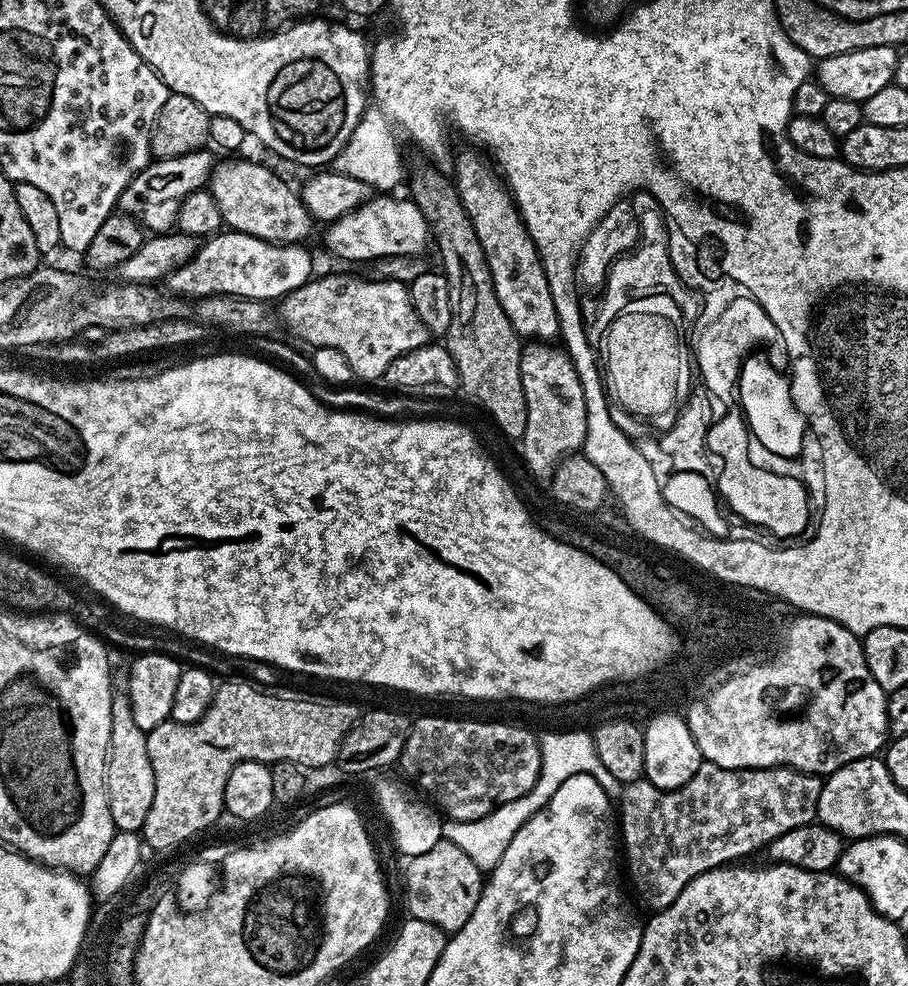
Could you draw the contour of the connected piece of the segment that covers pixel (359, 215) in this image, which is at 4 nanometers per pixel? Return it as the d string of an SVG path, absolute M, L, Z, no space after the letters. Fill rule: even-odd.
M373 198L365 202L363 208L355 208L350 210L348 216L338 218L334 223L327 225L324 236L324 244L328 248L332 248L332 252L336 256L341 256L344 260L360 260L363 256L367 258L379 258L381 256L419 256L422 250L420 248L429 247L430 233L426 218L420 215L420 211L416 209L411 199L404 200L388 200L392 198Z

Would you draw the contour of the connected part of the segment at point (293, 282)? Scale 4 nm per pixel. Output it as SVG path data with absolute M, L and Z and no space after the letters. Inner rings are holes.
M221 230L207 237L191 258L167 277L166 283L184 298L219 294L276 302L313 279L312 256L304 247L303 243L271 244L250 234Z

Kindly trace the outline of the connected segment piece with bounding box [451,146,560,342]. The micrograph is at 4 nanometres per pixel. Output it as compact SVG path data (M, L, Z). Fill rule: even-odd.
M464 147L468 148L462 149L452 160L451 175L454 177L456 192L460 195L460 201L464 203L464 209L474 228L474 234L484 251L498 303L502 305L502 310L506 310L510 326L514 326L516 333L525 341L555 341L560 334L558 310L554 310L550 282L546 282L546 270L532 242L532 236L516 209L507 183L490 163L489 157L475 147Z

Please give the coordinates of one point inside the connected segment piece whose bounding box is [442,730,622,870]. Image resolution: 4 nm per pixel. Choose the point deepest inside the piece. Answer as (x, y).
(563, 753)

